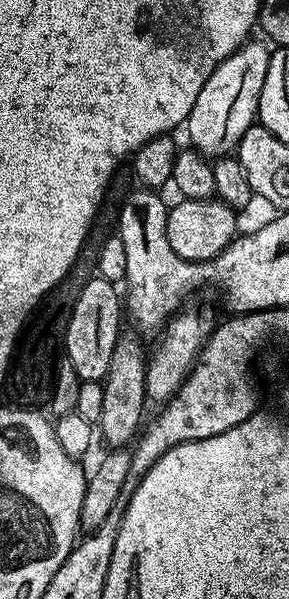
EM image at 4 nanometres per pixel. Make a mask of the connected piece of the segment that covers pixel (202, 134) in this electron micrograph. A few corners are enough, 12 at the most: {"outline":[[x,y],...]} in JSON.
{"outline":[[249,40],[206,79],[191,148],[231,154],[257,120],[270,49]]}

